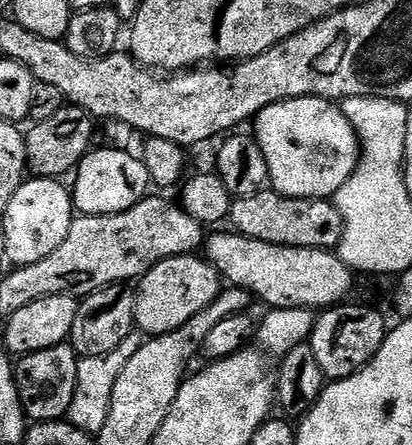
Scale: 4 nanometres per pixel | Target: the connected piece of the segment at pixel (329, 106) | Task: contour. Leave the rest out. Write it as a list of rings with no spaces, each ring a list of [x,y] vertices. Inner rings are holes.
[[[301,96],[281,100],[259,112],[252,121],[252,135],[268,162],[269,187],[288,198],[329,200],[348,182],[358,165],[358,136],[333,100]]]

